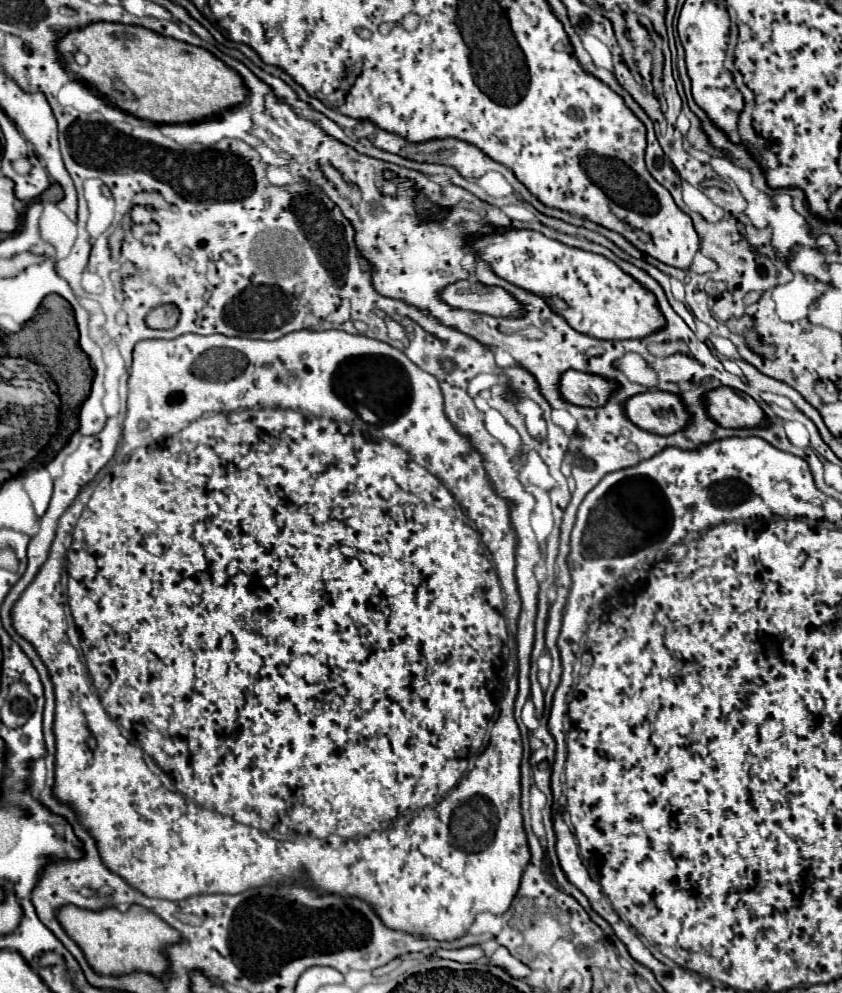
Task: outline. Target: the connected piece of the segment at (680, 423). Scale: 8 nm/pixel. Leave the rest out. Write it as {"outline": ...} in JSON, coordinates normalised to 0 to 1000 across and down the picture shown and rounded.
{"outline":[[[765,395],[743,405],[743,419],[762,433],[793,439],[808,435],[817,427],[817,415],[808,407],[808,399],[796,395]]]}

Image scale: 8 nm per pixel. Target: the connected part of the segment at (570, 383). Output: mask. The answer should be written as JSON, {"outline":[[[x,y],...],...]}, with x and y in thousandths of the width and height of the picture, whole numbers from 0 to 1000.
{"outline":[[[675,373],[665,383],[665,395],[670,403],[684,409],[713,409],[722,405],[722,399],[732,395],[736,387],[732,383],[717,383],[715,379],[703,379],[698,375]]]}

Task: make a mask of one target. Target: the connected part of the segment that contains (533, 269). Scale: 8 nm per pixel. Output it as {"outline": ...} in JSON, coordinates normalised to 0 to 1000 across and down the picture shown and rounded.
{"outline":[[[603,232],[599,236],[577,238],[577,240],[561,244],[561,250],[565,250],[570,254],[570,260],[575,260],[594,280],[648,300],[653,310],[658,314],[663,314],[665,318],[670,318],[675,322],[675,326],[691,336],[715,340],[715,342],[765,340],[765,338],[772,338],[774,334],[784,334],[784,330],[789,330],[789,326],[791,326],[789,316],[784,314],[784,310],[779,306],[779,298],[774,294],[770,294],[762,286],[755,286],[755,282],[751,282],[751,278],[746,278],[741,272],[736,272],[732,266],[727,266],[727,262],[722,262],[713,256],[696,254],[689,250],[677,250],[663,242],[656,242],[641,234],[634,234],[634,232]]]}

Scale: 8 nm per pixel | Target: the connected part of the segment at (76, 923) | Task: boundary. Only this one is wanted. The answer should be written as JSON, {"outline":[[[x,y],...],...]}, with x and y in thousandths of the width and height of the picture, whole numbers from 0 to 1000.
{"outline":[[[76,912],[69,918],[69,926],[81,943],[86,943],[86,947],[100,957],[105,971],[116,981],[140,983],[169,977],[192,983],[200,977],[200,967],[195,965],[192,955],[214,947],[214,941],[207,935],[169,912],[154,912],[152,918],[143,918],[138,914],[109,918],[90,912]]]}

